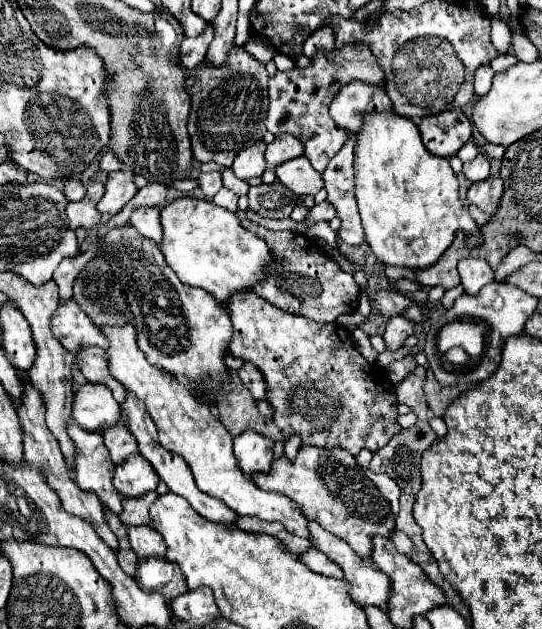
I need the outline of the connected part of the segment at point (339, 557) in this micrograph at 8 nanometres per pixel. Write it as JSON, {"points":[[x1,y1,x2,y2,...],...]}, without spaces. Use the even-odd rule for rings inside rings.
{"points":[[307,522,309,528,309,542,313,548,317,548,319,552,323,552,325,556,329,556,345,574,345,582,351,586,349,588,349,596,361,606,361,604,377,604,379,608,385,610,385,600,389,600,389,578,383,572,377,572,377,568,373,568,373,564,369,564,369,560,357,556,343,540,337,540,337,536,329,536,329,532,325,532,317,522]]}

